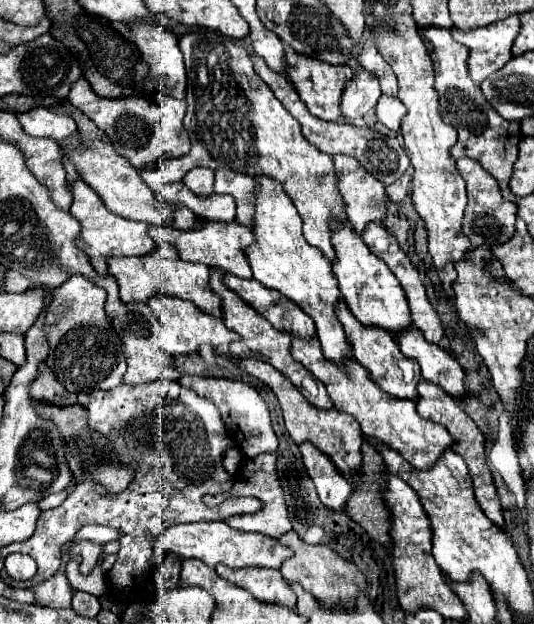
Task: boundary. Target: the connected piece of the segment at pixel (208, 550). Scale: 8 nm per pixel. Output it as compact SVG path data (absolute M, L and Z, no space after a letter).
M200 521L200 523L184 523L184 525L166 527L154 542L152 567L156 568L162 564L167 553L176 553L182 557L196 557L204 561L208 567L216 567L218 563L224 563L232 569L242 569L242 567L280 569L282 561L292 555L290 549L282 547L276 539L264 537L260 533L246 533L246 531L232 529L224 521Z

